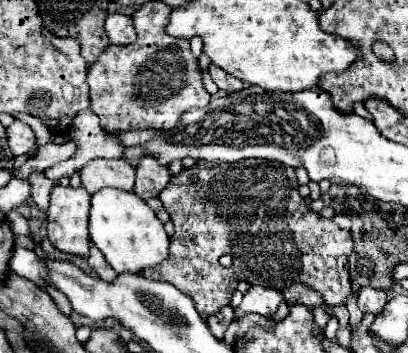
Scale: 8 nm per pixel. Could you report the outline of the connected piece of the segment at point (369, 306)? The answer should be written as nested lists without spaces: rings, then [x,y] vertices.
[[[359,288],[359,298],[357,306],[363,314],[381,314],[385,304],[389,302],[387,294],[381,290],[369,290],[369,288]]]

